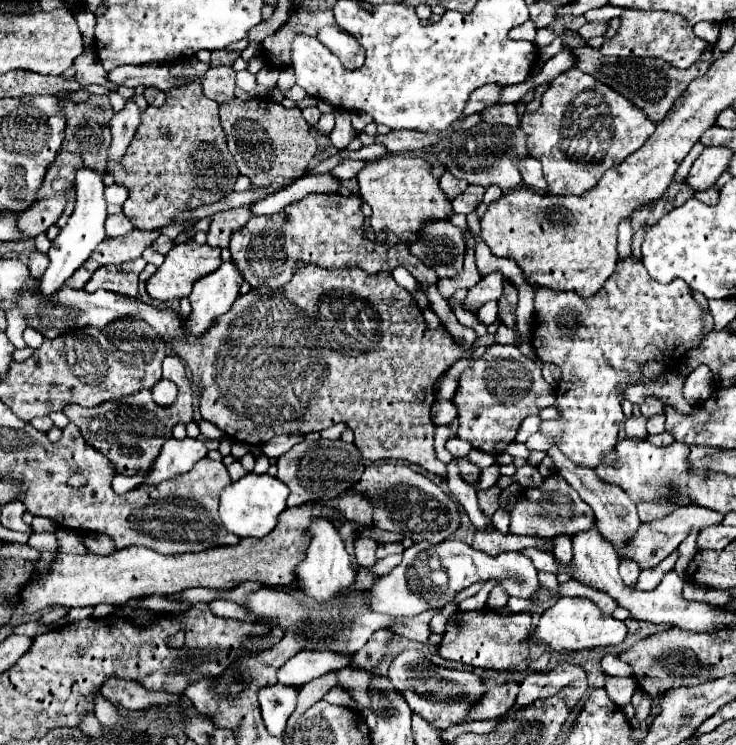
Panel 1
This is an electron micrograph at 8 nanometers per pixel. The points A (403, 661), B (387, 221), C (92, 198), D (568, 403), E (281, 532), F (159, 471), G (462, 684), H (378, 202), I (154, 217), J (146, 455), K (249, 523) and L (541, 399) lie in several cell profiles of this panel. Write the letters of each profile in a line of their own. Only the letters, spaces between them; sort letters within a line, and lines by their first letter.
A G
B H
C
D
E
F
I
J
K
L

